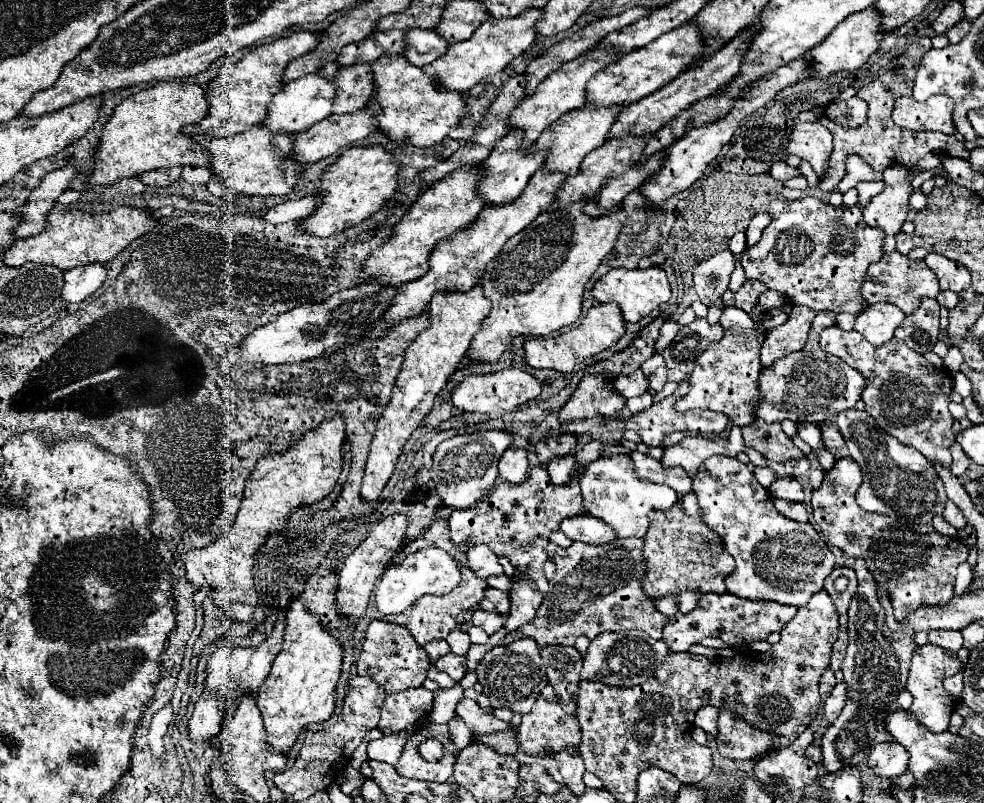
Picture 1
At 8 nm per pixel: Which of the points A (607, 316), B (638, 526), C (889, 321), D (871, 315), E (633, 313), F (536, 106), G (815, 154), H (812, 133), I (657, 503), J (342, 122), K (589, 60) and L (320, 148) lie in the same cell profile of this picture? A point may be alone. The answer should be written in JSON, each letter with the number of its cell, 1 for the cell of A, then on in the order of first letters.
{"A":1,"B":2,"C":3,"D":3,"E":4,"F":5,"G":6,"H":6,"I":2,"J":7,"K":5,"L":7}

